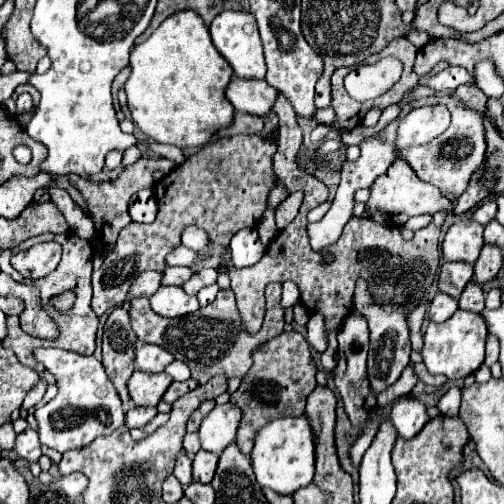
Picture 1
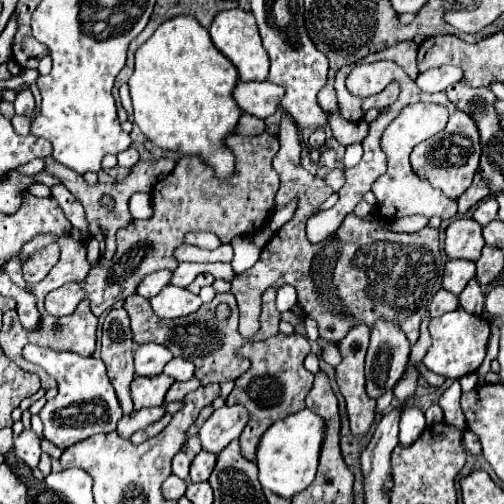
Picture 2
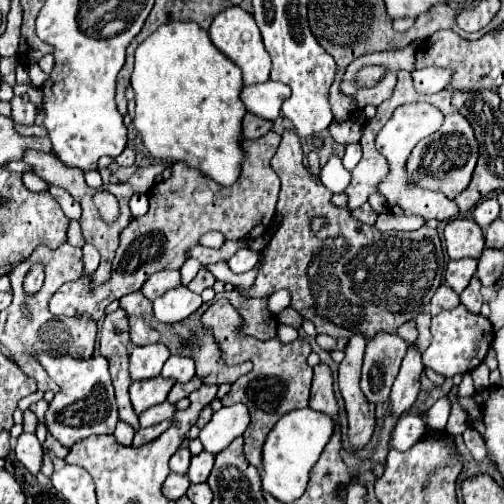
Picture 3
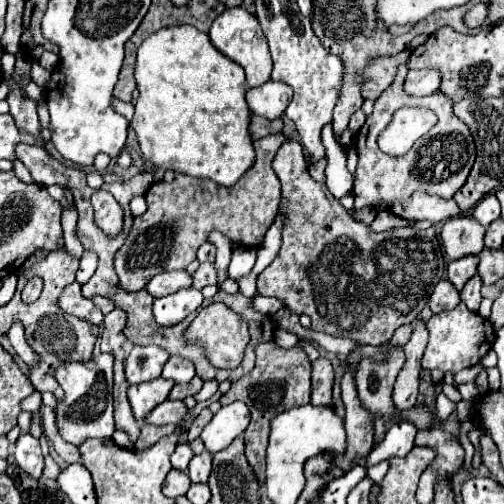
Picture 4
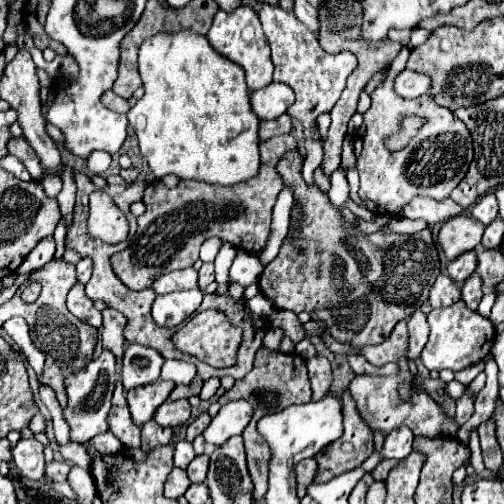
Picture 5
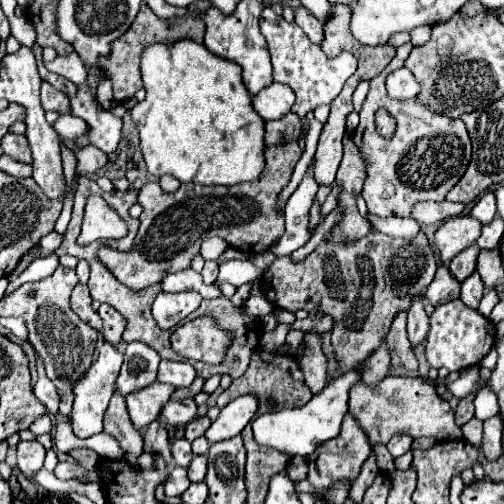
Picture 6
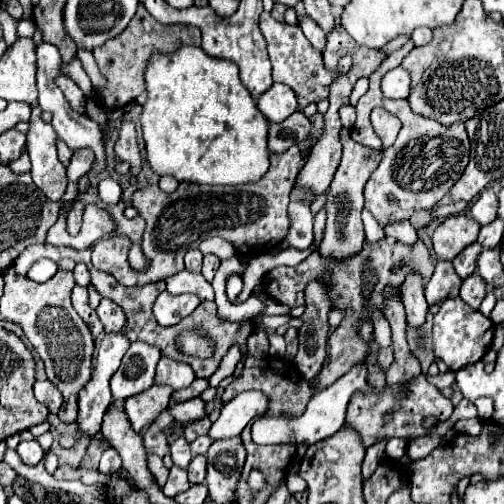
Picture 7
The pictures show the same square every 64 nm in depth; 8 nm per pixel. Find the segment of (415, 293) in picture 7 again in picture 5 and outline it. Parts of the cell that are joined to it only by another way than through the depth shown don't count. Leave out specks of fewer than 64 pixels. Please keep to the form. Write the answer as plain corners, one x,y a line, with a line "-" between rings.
416,310
410,318
408,318
408,334
410,334
410,346
408,346
408,356
412,360
416,360
428,340
428,320
426,314
422,314
422,310

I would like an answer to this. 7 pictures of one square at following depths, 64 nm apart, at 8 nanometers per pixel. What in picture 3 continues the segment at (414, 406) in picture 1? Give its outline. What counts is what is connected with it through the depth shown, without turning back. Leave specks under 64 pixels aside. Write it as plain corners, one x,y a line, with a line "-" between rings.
414,412
404,414
396,422
396,426
394,426
392,434
390,434
388,450
398,450
398,452
410,450
422,438
424,428
426,428
426,424
424,424
424,420
418,414
414,414

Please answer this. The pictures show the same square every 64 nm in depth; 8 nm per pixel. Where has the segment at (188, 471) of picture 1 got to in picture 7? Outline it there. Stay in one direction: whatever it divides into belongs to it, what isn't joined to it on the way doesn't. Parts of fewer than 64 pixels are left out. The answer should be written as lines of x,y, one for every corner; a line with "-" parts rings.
184,436
176,438
172,444
170,444
170,452
172,452
172,462
180,468
188,468
190,460
192,460
192,454
190,454
190,444
184,440

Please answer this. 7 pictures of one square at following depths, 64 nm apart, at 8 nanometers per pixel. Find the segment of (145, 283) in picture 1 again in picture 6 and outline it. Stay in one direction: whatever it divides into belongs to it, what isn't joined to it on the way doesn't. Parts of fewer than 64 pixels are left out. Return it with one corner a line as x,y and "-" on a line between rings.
186,268
182,272
170,274
160,284
162,284
164,292
186,292
186,290
194,290
202,298
216,298
216,296
220,296
220,292
216,292
216,288
212,284
210,286
204,284
202,276
198,272
194,272
192,268

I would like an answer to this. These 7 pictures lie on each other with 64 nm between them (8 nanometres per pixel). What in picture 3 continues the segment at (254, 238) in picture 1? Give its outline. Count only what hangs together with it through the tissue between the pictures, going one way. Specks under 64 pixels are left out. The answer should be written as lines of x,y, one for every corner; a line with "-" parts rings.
240,248
230,260
228,260
228,266
234,268
234,272
246,272
248,268
252,268
256,262
258,262
260,254
254,252
252,248

